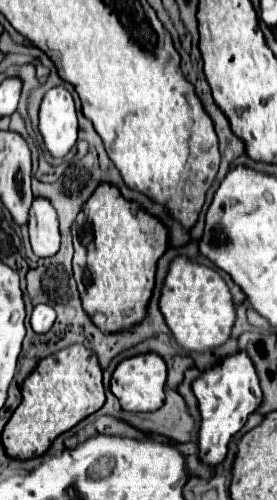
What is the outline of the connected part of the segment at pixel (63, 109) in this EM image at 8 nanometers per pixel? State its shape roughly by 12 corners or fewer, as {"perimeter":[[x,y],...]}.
{"perimeter":[[51,88],[39,108],[45,148],[63,158],[77,142],[75,100]]}

